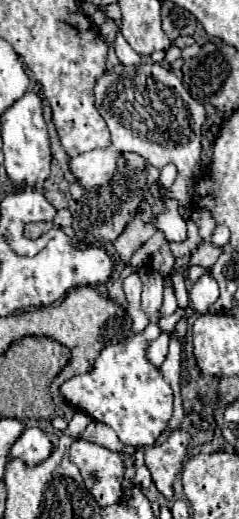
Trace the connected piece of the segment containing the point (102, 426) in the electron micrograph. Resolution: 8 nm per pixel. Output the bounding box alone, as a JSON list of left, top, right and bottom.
[80,421,134,455]

